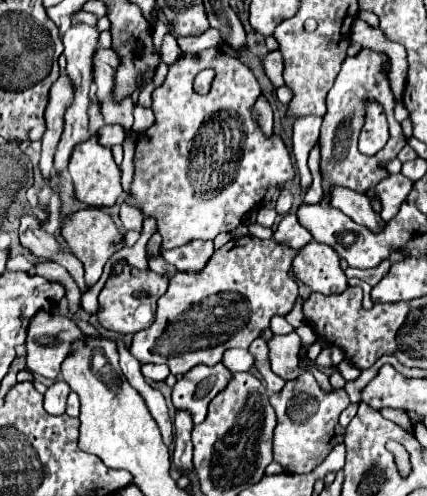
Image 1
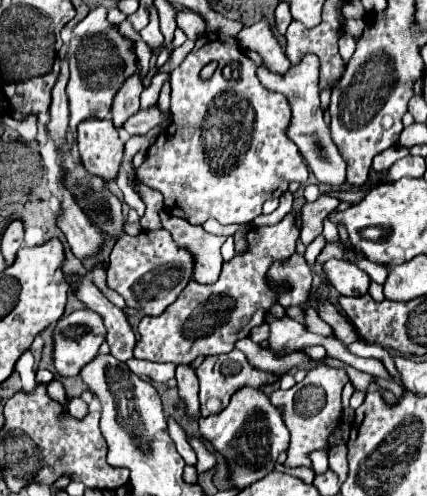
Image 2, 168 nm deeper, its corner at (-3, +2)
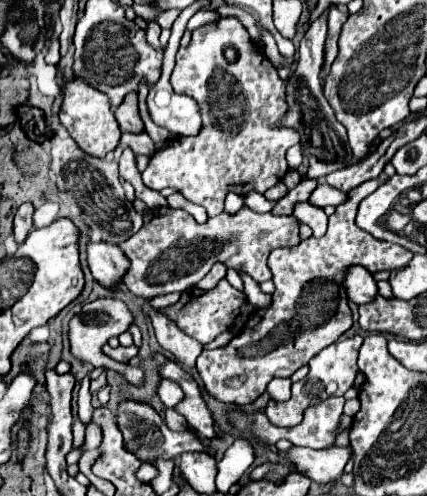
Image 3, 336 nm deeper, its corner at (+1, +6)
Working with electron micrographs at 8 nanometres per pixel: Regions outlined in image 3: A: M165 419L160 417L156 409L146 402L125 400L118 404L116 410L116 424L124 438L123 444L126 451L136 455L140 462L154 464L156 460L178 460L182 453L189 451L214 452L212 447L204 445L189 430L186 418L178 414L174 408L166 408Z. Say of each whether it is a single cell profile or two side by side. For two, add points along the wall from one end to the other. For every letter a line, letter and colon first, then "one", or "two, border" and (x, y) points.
A: two, border (164, 420), (174, 431), (188, 429)

